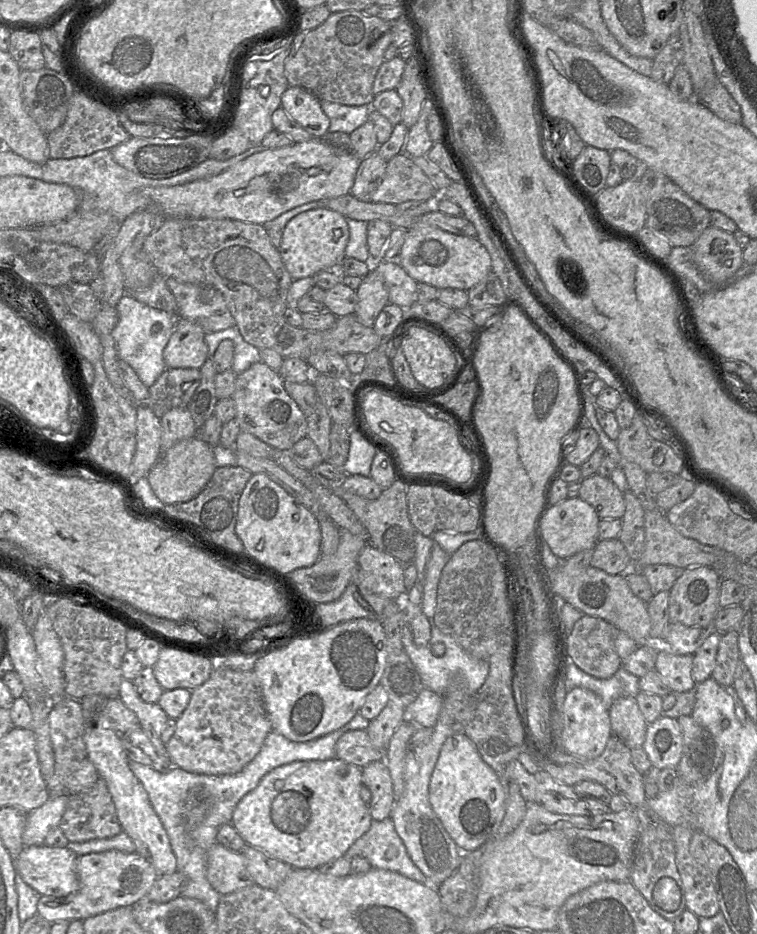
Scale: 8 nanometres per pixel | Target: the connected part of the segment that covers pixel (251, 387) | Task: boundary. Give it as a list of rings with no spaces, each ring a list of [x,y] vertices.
[[[263,362],[252,364],[236,376],[235,389],[232,395],[235,402],[236,420],[240,431],[248,432],[272,448],[289,450],[300,439],[307,437],[307,417],[284,388],[283,378]]]

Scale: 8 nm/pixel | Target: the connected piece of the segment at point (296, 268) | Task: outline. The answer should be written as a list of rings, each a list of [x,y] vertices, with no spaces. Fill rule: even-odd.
[[[327,207],[302,212],[284,227],[278,248],[283,264],[293,280],[315,276],[322,270],[337,270],[345,258],[349,240],[347,218]]]

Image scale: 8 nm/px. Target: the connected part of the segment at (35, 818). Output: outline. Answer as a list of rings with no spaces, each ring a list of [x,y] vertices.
[[[51,794],[42,806],[27,814],[22,834],[24,847],[45,845],[48,832],[60,825],[69,796],[69,794]]]

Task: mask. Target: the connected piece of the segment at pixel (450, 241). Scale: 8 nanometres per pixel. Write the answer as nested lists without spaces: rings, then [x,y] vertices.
[[[413,227],[405,231],[406,239],[400,251],[401,266],[417,282],[432,285],[438,290],[455,288],[468,291],[492,272],[491,257],[476,238],[451,234],[438,227]]]

